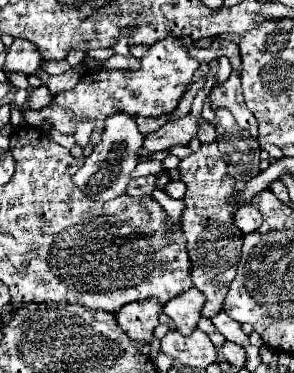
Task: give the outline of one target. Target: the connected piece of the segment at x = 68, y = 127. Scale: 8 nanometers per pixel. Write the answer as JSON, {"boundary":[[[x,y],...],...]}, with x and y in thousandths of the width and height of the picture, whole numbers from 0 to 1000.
{"boundary":[[[558,102],[503,129],[503,145],[476,155],[476,188],[435,193],[435,188],[374,188],[374,182],[327,182],[299,188],[272,204],[265,225],[245,241],[218,241],[184,257],[184,273],[143,295],[109,295],[82,284],[75,306],[82,322],[102,338],[143,338],[150,322],[170,327],[170,338],[211,359],[252,359],[252,316],[306,322],[320,332],[306,386],[327,391],[340,381],[361,316],[395,300],[463,311],[510,311],[544,316],[558,306],[578,306],[612,279],[619,252],[639,241],[660,193],[673,188],[673,161],[639,145],[639,123],[626,123],[605,102]]]}

